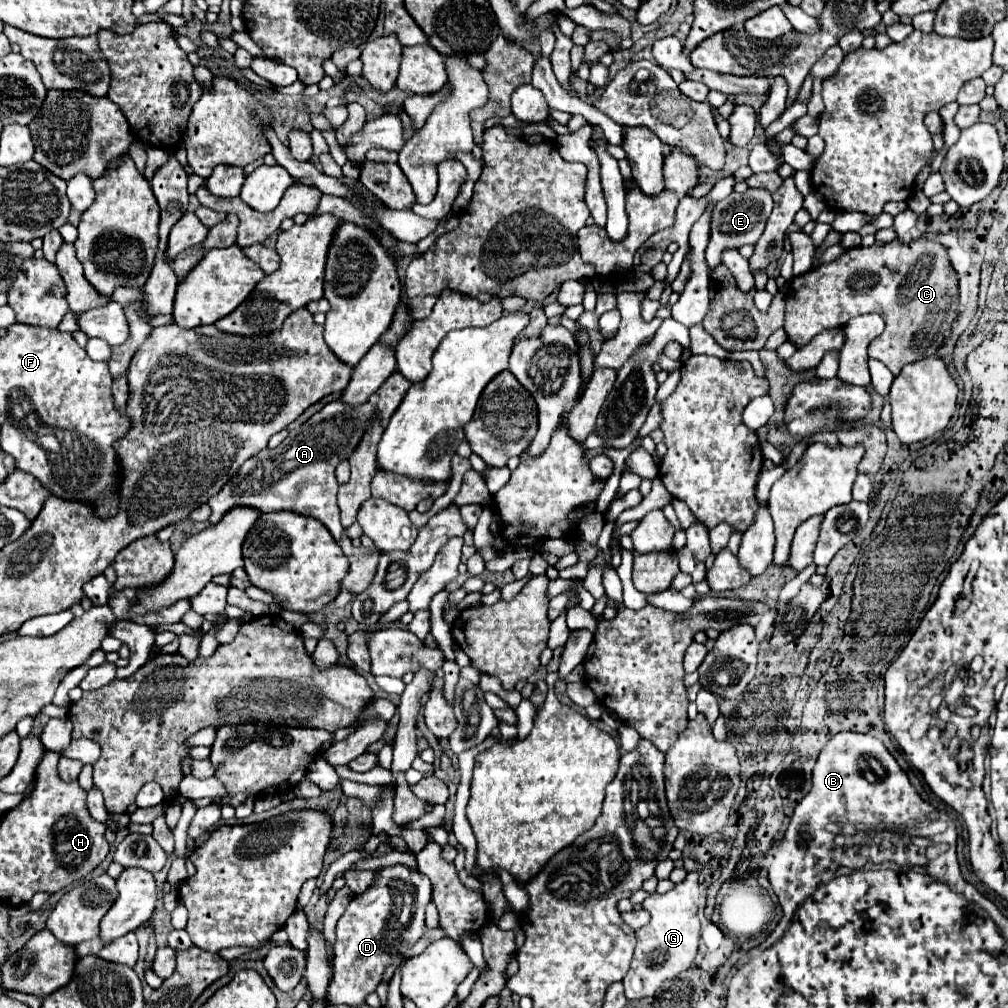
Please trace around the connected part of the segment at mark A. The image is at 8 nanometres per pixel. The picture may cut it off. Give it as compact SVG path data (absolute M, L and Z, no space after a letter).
M395 371L359 409L345 409L341 401L325 403L321 411L311 415L299 429L291 431L279 447L263 449L241 465L239 473L215 497L211 497L209 525L217 525L223 513L235 505L251 505L255 509L263 509L263 513L291 511L313 517L333 533L335 541L339 541L343 527L337 507L339 483L335 479L335 467L341 459L347 459L353 453L359 437L367 431L367 417L373 409L379 409L381 423L387 425L387 417L391 417L395 405L399 405L409 387L411 381Z

